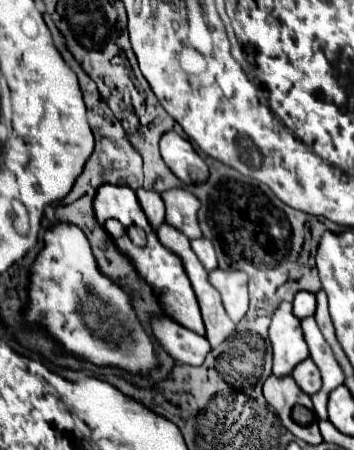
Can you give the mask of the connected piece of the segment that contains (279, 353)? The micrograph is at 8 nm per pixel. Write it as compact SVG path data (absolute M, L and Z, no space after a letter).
M281 302L277 312L273 314L273 320L269 326L269 338L273 346L275 376L291 374L299 362L309 358L309 348L305 344L299 318L293 316L289 302Z

